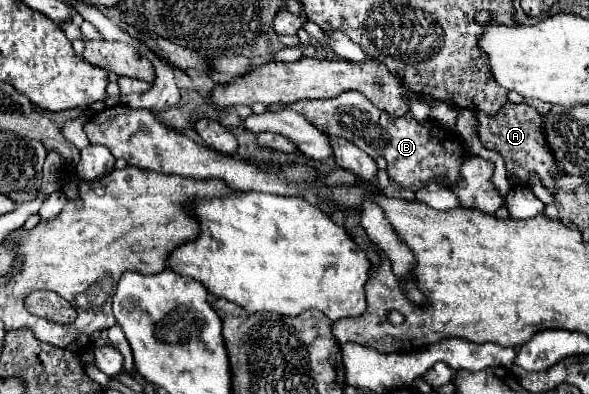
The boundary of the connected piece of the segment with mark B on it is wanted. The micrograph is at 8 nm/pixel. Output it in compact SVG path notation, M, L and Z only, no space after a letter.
M348 91L334 99L304 99L290 105L290 109L300 111L320 133L336 135L348 139L372 159L384 157L388 163L388 175L402 187L418 191L420 187L438 179L442 185L452 185L458 177L460 165L468 157L460 147L458 139L448 139L448 131L440 129L436 123L418 123L410 113L400 119L392 119L388 113L374 107L364 95Z

